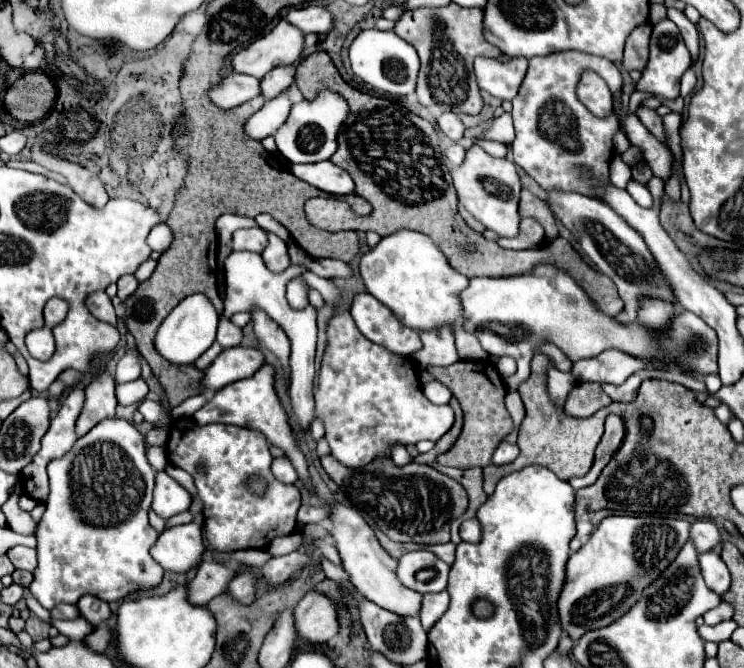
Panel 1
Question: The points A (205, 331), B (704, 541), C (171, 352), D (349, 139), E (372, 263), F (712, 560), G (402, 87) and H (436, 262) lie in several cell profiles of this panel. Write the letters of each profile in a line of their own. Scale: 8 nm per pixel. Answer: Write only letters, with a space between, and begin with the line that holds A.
A C
B
D
E H
F
G

